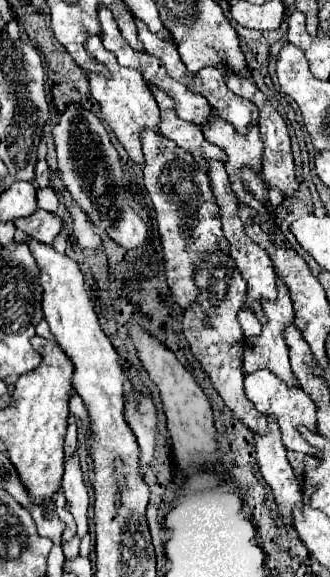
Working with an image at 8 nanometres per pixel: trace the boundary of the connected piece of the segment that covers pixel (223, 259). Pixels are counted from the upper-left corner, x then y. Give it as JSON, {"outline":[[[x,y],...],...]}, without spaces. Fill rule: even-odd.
{"outline":[[[211,254],[205,262],[199,264],[195,282],[199,284],[199,300],[195,308],[189,308],[183,316],[183,334],[187,344],[191,346],[193,356],[201,362],[203,370],[209,374],[215,390],[223,398],[223,402],[233,410],[233,414],[253,432],[253,434],[265,434],[267,432],[267,418],[259,416],[255,408],[251,408],[251,400],[245,396],[243,388],[243,332],[237,320],[237,312],[243,306],[245,296],[245,280],[239,276],[239,270],[235,268],[235,262],[229,254]],[[203,322],[209,322],[209,326],[203,326]]]}

